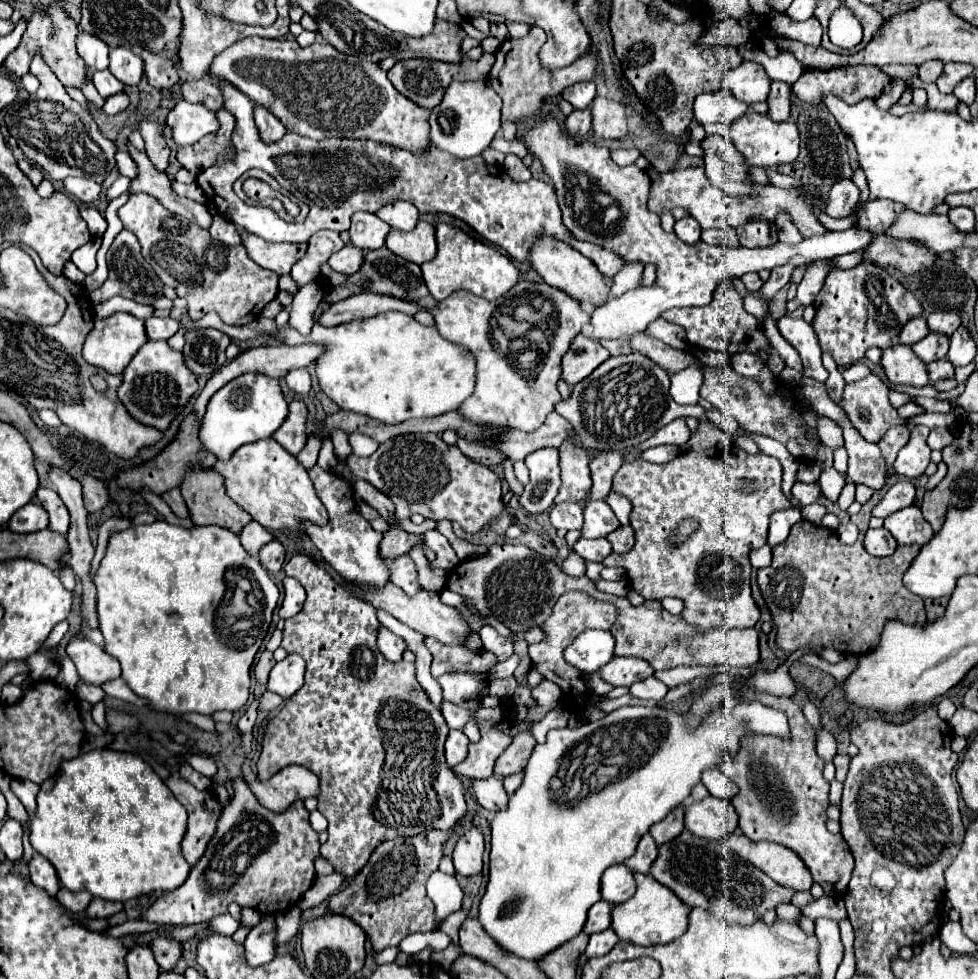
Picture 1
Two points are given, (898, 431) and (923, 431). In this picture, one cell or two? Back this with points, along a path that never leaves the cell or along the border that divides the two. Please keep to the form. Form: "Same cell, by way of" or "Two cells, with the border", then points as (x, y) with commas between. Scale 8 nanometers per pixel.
Two cells, with the border (895, 476), (893, 462), (896, 460), (897, 454), (901, 451), (901, 448), (904, 448), (907, 445), (907, 442), (909, 441), (910, 430), (908, 426)

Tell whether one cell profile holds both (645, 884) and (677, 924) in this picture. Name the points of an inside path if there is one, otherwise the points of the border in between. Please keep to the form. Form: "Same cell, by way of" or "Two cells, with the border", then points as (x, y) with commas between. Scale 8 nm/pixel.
Same cell, by way of (672, 925)

